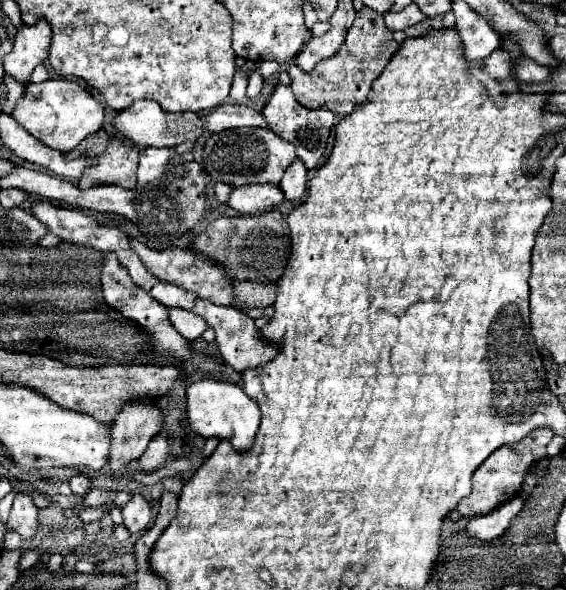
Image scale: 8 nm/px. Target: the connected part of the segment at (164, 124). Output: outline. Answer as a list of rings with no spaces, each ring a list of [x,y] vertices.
[[[136,101],[132,107],[118,113],[118,117],[114,119],[114,127],[124,139],[130,139],[134,145],[140,145],[140,147],[148,147],[148,145],[176,147],[186,141],[196,143],[204,135],[204,121],[198,113],[190,113],[190,111],[168,113],[168,111],[162,111],[162,107],[154,101]]]

